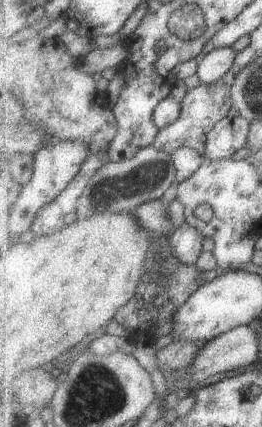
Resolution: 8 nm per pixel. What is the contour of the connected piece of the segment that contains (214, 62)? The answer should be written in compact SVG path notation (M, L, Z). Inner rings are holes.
M232 46L216 49L212 53L198 58L198 76L203 83L216 83L230 73L236 64L239 52Z

